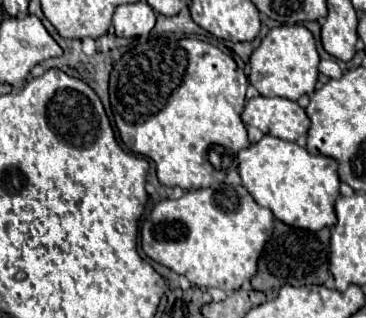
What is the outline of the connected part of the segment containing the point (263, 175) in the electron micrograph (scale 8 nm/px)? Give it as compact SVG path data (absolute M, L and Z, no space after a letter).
M266 134L260 142L242 150L238 154L238 162L242 186L260 206L270 208L272 214L284 224L304 230L320 230L336 224L334 202L340 196L336 160L312 156L306 148L300 148L294 142L286 142Z

